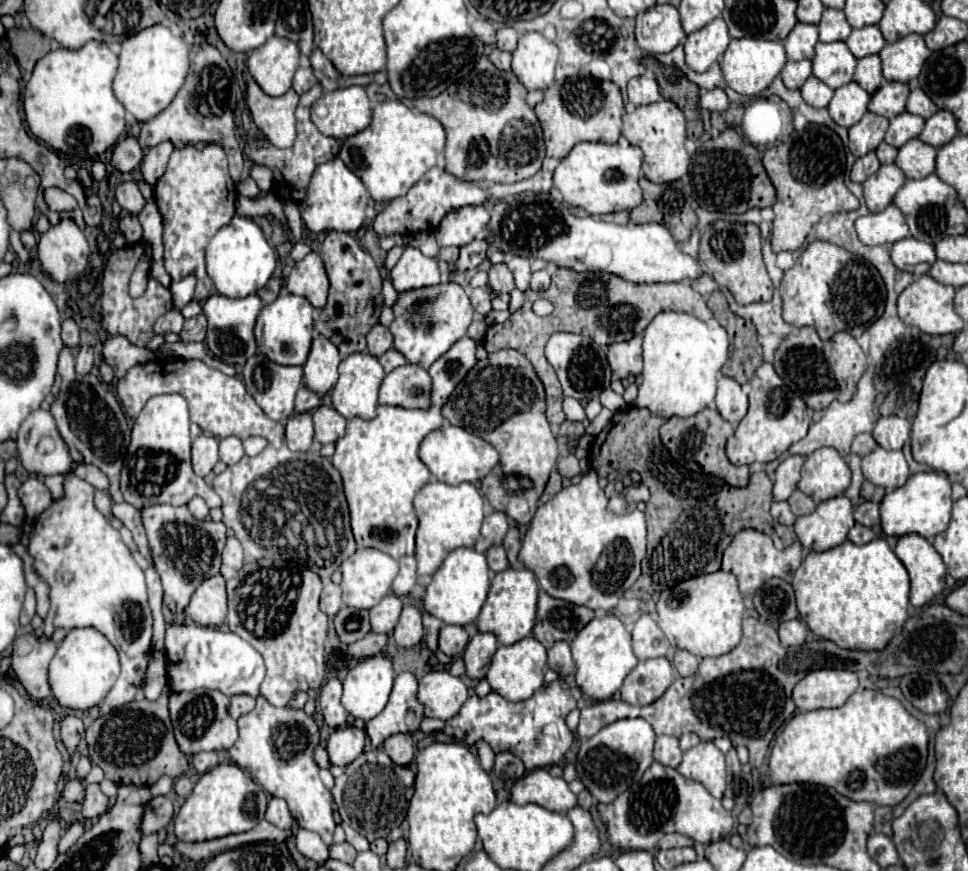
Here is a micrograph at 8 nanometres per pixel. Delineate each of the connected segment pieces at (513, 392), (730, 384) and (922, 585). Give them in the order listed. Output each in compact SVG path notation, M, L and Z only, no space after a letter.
M498 350L488 354L486 360L480 360L468 376L456 386L454 394L450 396L448 404L444 406L444 418L460 426L486 442L490 442L500 452L500 464L482 480L482 496L490 502L490 506L498 512L504 512L508 518L512 518L518 524L528 524L538 508L538 498L542 496L546 482L550 478L552 468L558 460L558 442L550 430L550 424L546 420L546 398L544 398L544 386L540 378L536 376L532 364L528 358L524 358L518 350Z
M722 376L722 378L718 380L716 406L718 406L718 412L736 428L738 422L746 416L748 396L744 394L742 386L740 386L734 378Z
M920 534L900 536L894 552L910 574L912 606L920 608L944 590L946 566L936 548L924 536Z

